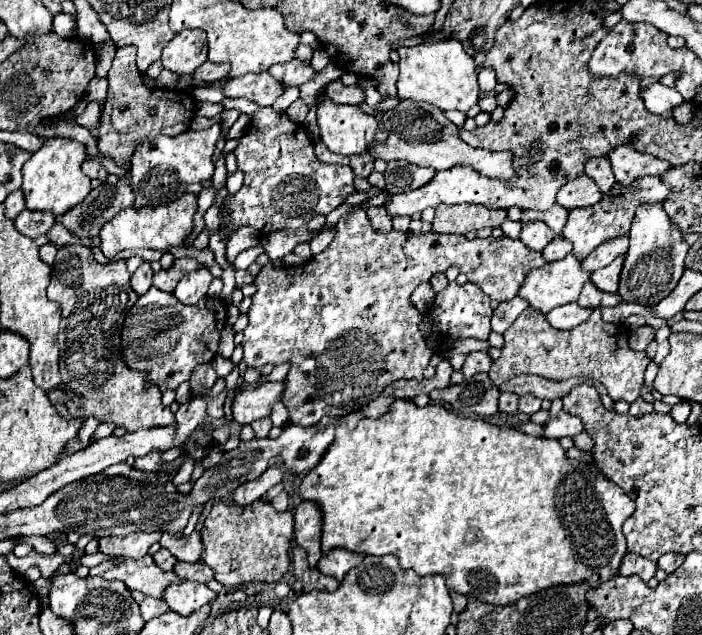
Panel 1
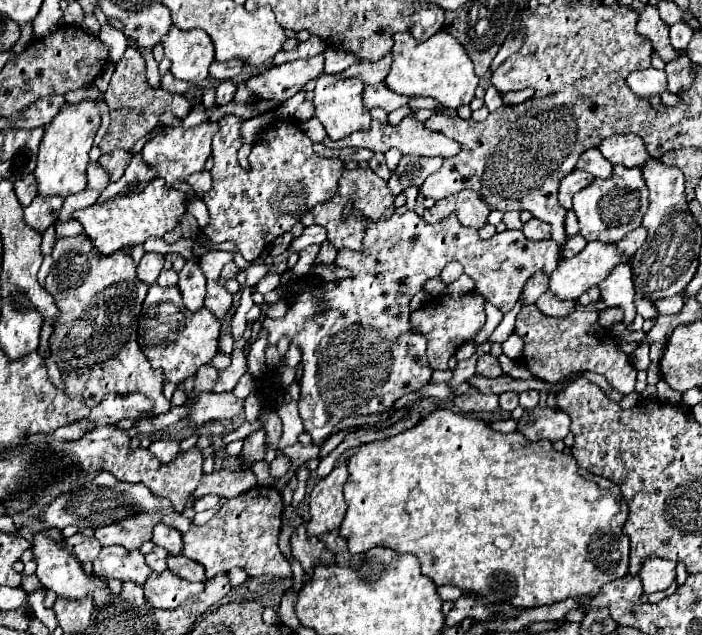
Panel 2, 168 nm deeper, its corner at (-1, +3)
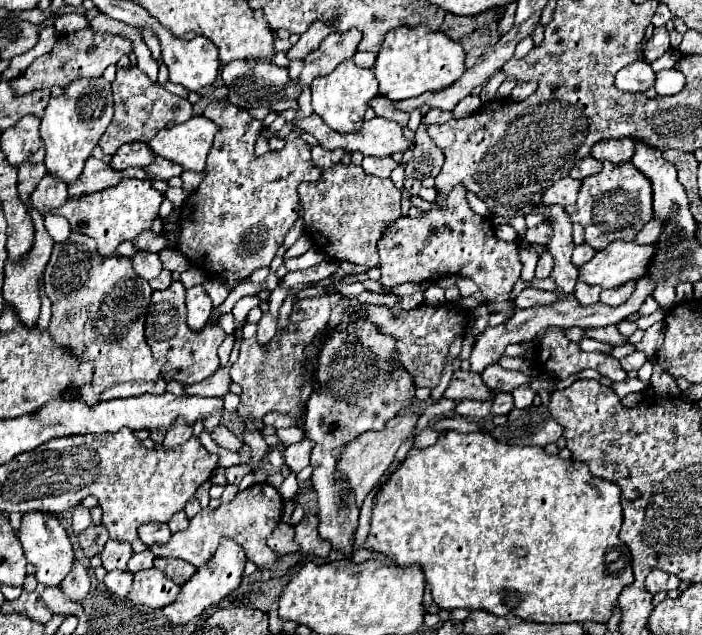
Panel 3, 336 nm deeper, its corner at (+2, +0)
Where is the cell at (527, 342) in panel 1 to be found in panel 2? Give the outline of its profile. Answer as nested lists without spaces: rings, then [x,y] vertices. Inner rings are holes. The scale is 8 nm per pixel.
[[[524,305],[516,317],[514,327],[514,333],[524,339],[522,357],[518,359],[518,363],[526,365],[526,369],[534,377],[544,381],[560,381],[562,377],[574,371],[600,373],[618,393],[622,395],[632,393],[638,371],[634,369],[630,355],[618,349],[618,341],[614,337],[610,337],[608,333],[604,335],[590,333],[590,327],[596,323],[596,319],[598,319],[596,311],[576,311],[568,317],[554,319],[540,313],[536,305]]]

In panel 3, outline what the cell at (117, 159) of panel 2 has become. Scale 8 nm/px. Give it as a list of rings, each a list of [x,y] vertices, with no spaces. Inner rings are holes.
[[[133,142],[133,144],[125,144],[117,150],[117,154],[111,160],[111,166],[115,170],[125,170],[129,166],[149,166],[155,158],[157,158],[157,154],[151,152],[145,142]]]

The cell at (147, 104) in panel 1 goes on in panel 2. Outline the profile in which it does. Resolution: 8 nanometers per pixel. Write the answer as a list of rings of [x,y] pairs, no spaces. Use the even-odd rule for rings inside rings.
[[[128,47],[124,57],[116,63],[116,71],[104,93],[104,99],[110,107],[110,127],[104,135],[104,141],[98,145],[102,153],[112,153],[116,149],[130,149],[138,139],[146,137],[156,127],[160,115],[164,113],[172,113],[178,119],[184,119],[190,113],[192,105],[188,99],[184,99],[184,95],[174,95],[164,89],[148,87],[144,71],[146,71],[144,55],[138,49]]]

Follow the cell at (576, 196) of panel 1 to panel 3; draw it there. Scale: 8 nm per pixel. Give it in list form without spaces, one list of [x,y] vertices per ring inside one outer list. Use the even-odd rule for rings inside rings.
[[[561,178],[557,180],[541,198],[543,206],[567,206],[567,204],[573,204],[577,200],[577,192],[579,192],[579,186],[581,182],[579,180],[573,180],[573,178]]]

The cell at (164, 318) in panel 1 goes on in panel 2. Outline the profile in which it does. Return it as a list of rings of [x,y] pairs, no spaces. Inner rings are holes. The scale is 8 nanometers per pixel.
[[[152,283],[148,295],[142,303],[142,313],[138,321],[138,345],[148,357],[154,369],[164,371],[164,381],[180,383],[192,377],[196,369],[214,359],[218,353],[216,341],[220,335],[220,321],[206,307],[192,313],[184,307],[178,287],[160,287]]]

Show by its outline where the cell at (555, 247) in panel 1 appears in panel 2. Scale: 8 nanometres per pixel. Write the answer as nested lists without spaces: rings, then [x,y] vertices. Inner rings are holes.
[[[580,235],[566,237],[566,241],[564,241],[564,245],[562,245],[560,253],[562,253],[562,257],[564,257],[564,259],[574,257],[576,253],[580,253],[580,249],[584,249],[584,245],[586,245],[586,241],[584,241],[584,237],[580,237]]]

